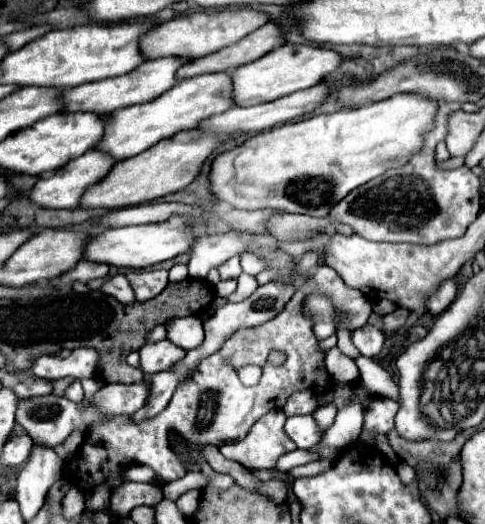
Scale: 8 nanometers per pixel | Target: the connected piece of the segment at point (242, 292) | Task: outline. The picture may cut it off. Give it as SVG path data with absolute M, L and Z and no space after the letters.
M242 273L238 277L238 289L228 297L228 301L244 301L246 297L250 297L254 293L254 289L258 289L256 277L252 277L248 273Z

